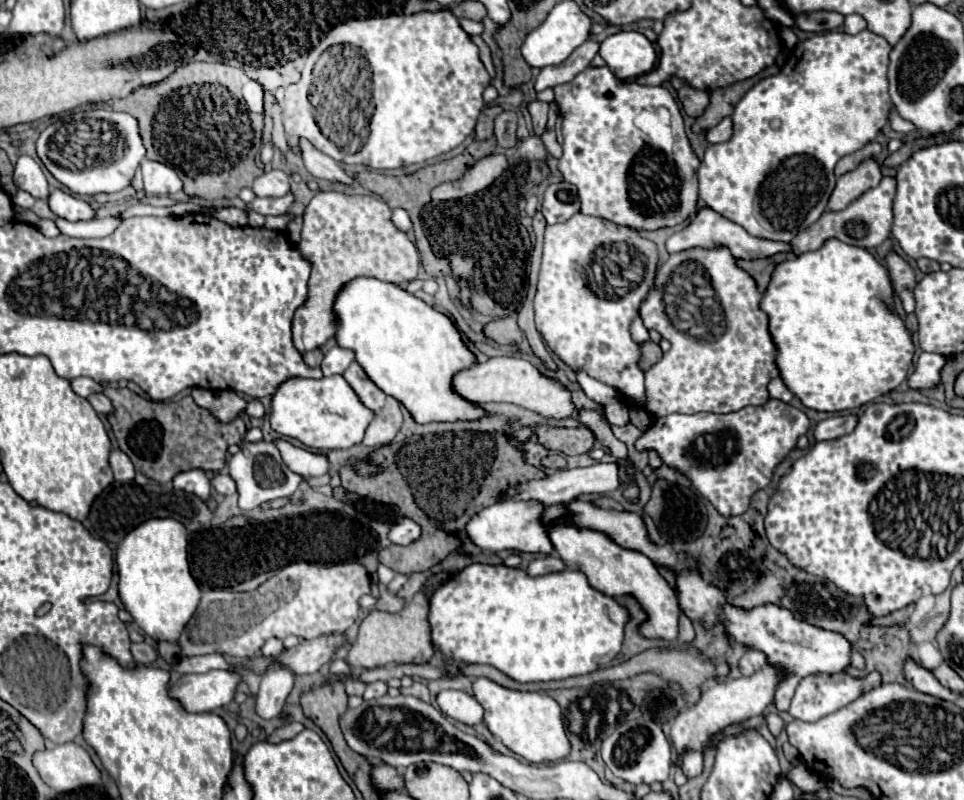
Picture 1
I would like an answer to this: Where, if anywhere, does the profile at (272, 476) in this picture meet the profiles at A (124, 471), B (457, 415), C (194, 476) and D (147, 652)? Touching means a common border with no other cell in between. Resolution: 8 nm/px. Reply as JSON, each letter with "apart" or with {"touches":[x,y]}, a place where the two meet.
{"A":"apart","B":"apart","C":"apart","D":"apart"}

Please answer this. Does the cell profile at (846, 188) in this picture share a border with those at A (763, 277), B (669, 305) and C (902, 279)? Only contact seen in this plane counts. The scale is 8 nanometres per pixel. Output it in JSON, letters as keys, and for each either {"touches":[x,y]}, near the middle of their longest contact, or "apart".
{"A":"apart","B":"apart","C":"apart"}

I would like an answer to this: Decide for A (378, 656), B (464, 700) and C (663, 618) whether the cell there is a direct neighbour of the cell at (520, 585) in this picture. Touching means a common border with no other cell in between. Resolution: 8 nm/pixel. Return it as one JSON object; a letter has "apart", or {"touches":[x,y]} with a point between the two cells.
{"A":{"touches":[427,619]},"B":"apart","C":{"touches":[589,582]}}

